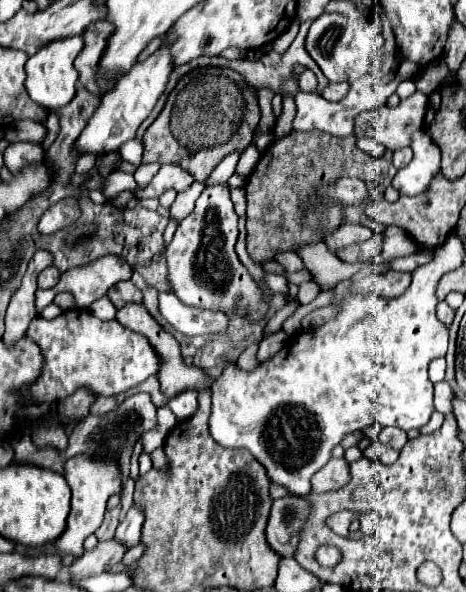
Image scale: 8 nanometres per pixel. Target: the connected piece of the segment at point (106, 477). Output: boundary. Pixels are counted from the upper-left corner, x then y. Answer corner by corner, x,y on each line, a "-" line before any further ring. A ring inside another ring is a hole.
72,457
66,461
66,481
70,473
70,489
72,489
72,509
66,523
64,533
54,541
54,547
60,553
80,557
84,553
84,539
92,535
104,517
106,501
110,495
120,493
120,467
114,469
114,465
98,465
98,461
90,461
90,457

